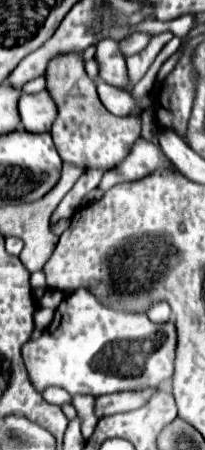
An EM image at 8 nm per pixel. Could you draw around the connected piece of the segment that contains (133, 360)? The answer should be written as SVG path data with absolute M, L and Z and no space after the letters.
M76 290L68 294L56 308L54 320L44 328L42 336L22 344L22 358L34 388L42 394L48 386L64 388L68 394L112 394L122 390L144 390L158 388L160 382L174 374L174 350L176 350L176 328L174 322L154 324L146 314L118 312L102 306L88 290Z

